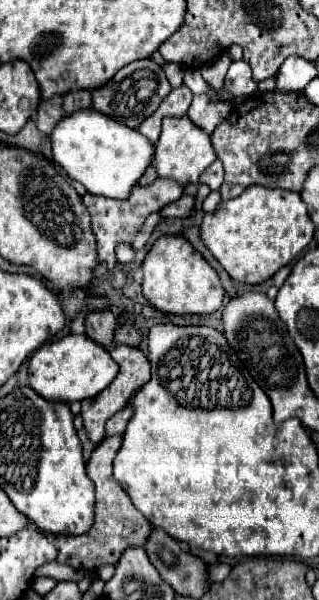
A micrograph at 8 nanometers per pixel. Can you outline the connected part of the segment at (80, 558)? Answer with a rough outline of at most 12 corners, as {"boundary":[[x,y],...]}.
{"boundary":[[122,437],[92,451],[94,523],[56,535],[56,563],[76,571],[116,565],[144,547],[152,525],[112,477]]}

